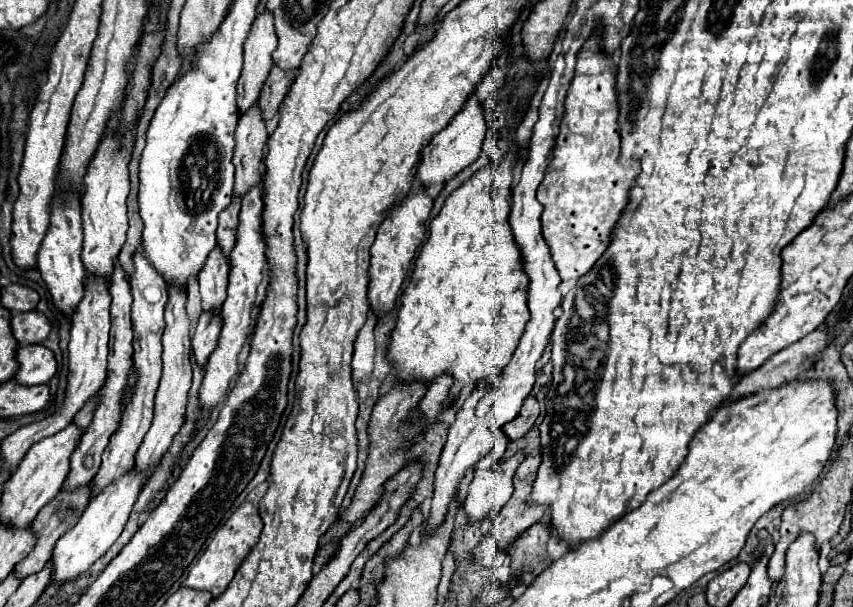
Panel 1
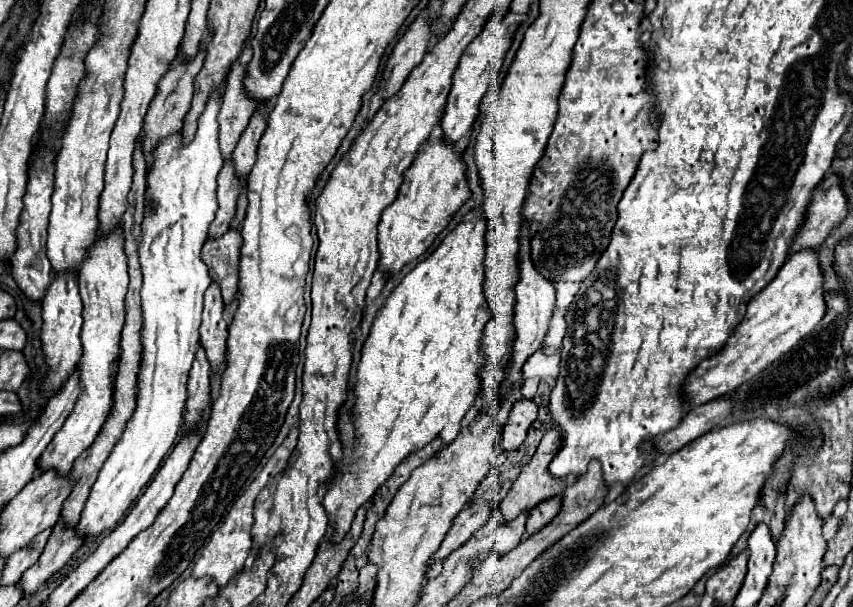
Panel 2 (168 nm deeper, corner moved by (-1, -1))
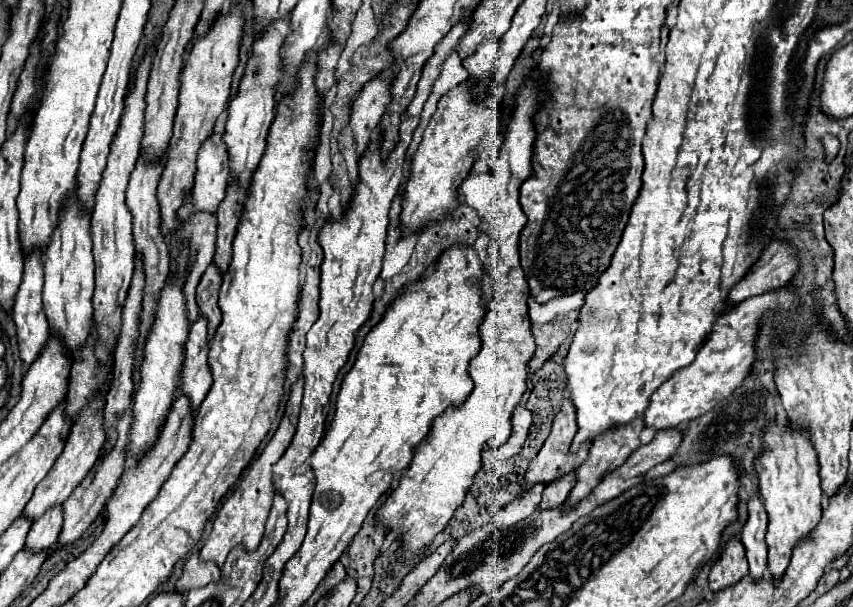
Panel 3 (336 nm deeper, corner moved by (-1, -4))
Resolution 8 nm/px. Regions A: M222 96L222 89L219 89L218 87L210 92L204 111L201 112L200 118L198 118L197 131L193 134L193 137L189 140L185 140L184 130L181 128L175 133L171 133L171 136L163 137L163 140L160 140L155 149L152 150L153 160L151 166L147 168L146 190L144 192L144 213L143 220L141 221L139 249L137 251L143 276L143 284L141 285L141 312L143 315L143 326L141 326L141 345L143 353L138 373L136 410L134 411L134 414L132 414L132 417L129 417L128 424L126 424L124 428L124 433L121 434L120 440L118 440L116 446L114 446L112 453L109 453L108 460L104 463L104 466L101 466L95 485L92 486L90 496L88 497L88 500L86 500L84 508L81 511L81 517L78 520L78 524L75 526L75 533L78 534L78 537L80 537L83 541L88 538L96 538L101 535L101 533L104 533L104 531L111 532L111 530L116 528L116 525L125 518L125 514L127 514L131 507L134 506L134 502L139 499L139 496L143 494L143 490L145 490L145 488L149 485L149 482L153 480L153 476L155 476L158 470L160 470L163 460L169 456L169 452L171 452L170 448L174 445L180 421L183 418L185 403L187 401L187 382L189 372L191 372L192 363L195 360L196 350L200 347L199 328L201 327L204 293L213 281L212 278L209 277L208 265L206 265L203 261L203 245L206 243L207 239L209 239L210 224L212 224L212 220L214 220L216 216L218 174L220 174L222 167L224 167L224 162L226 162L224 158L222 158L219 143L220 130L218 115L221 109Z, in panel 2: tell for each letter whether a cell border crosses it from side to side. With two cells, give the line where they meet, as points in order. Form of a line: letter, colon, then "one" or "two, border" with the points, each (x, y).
A: one

